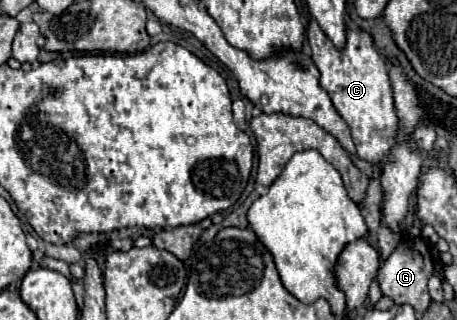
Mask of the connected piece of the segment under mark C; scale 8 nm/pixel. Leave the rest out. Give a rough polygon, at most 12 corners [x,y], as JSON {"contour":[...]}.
{"contour":[[308,22],[320,86],[356,152],[382,162],[398,118],[386,62],[362,28],[336,48]]}

